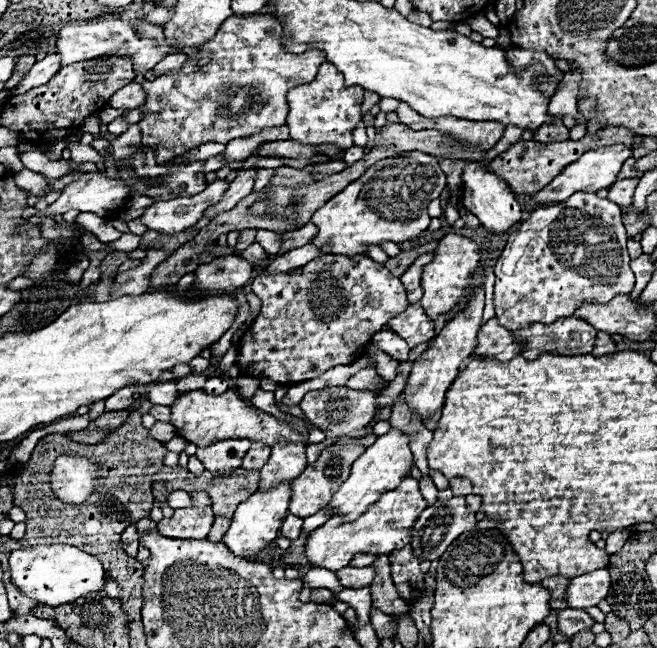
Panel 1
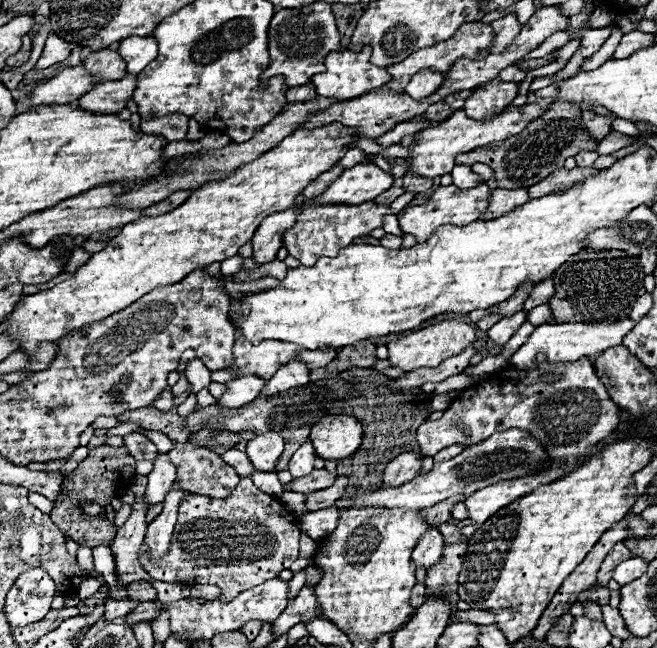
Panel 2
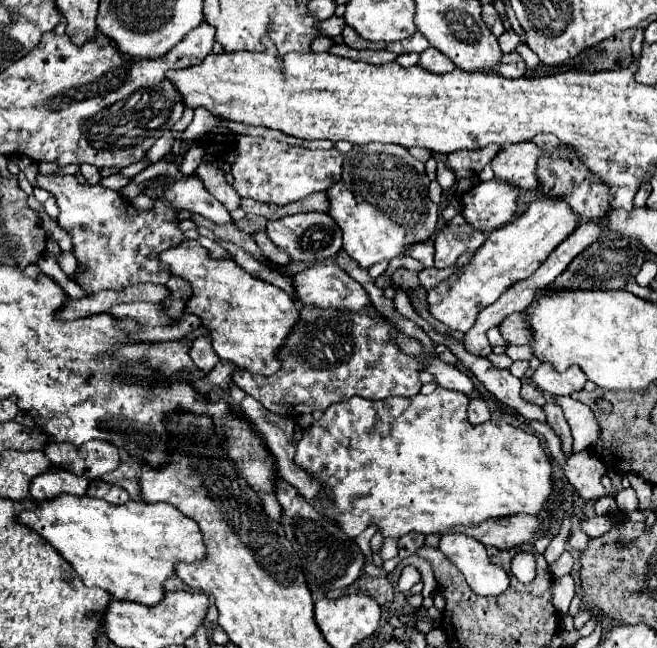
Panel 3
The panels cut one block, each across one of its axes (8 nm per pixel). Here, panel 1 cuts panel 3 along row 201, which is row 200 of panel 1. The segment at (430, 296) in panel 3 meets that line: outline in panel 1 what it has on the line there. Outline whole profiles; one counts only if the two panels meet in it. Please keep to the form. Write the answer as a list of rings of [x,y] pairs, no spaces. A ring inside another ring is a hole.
[[[614,144],[614,146],[602,146],[598,150],[590,150],[586,154],[582,154],[576,162],[568,164],[546,188],[542,188],[540,192],[536,192],[532,198],[536,200],[536,204],[552,204],[552,202],[562,202],[568,200],[574,192],[598,192],[604,188],[610,188],[618,176],[618,172],[622,170],[624,162],[632,156],[632,148],[624,146],[624,144]]]

